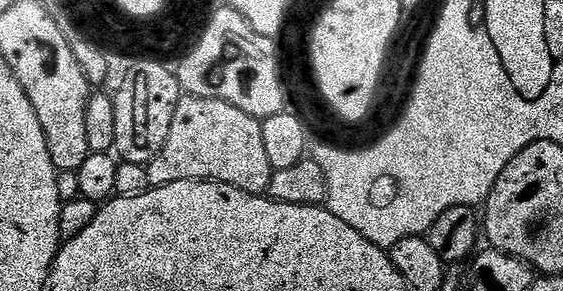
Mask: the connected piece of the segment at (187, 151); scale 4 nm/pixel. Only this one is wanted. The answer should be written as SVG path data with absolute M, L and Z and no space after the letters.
M185 95L177 102L175 117L171 117L171 133L167 133L163 149L159 149L147 166L150 188L200 179L226 183L252 195L265 195L274 173L263 146L261 120L243 113L243 109L235 109L227 101L200 99L194 95Z

